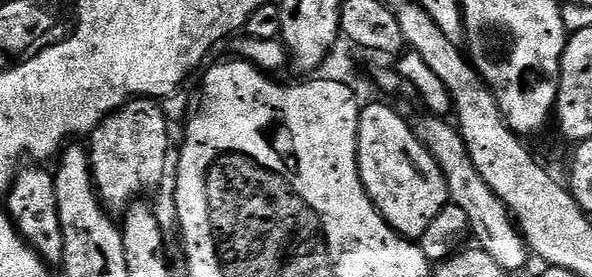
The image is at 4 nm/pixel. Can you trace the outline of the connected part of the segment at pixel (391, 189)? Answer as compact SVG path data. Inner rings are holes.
M365 104L360 111L360 175L364 179L364 185L368 189L369 195L372 196L372 202L380 208L380 213L388 221L396 232L402 234L409 239L420 239L423 234L430 227L430 223L433 223L434 219L437 219L438 215L444 209L450 201L450 190L448 187L448 178L445 177L443 170L440 169L440 165L436 161L436 157L428 148L427 144L415 133L414 130L408 126L408 121L399 113L396 109L391 109L388 105L368 105Z

